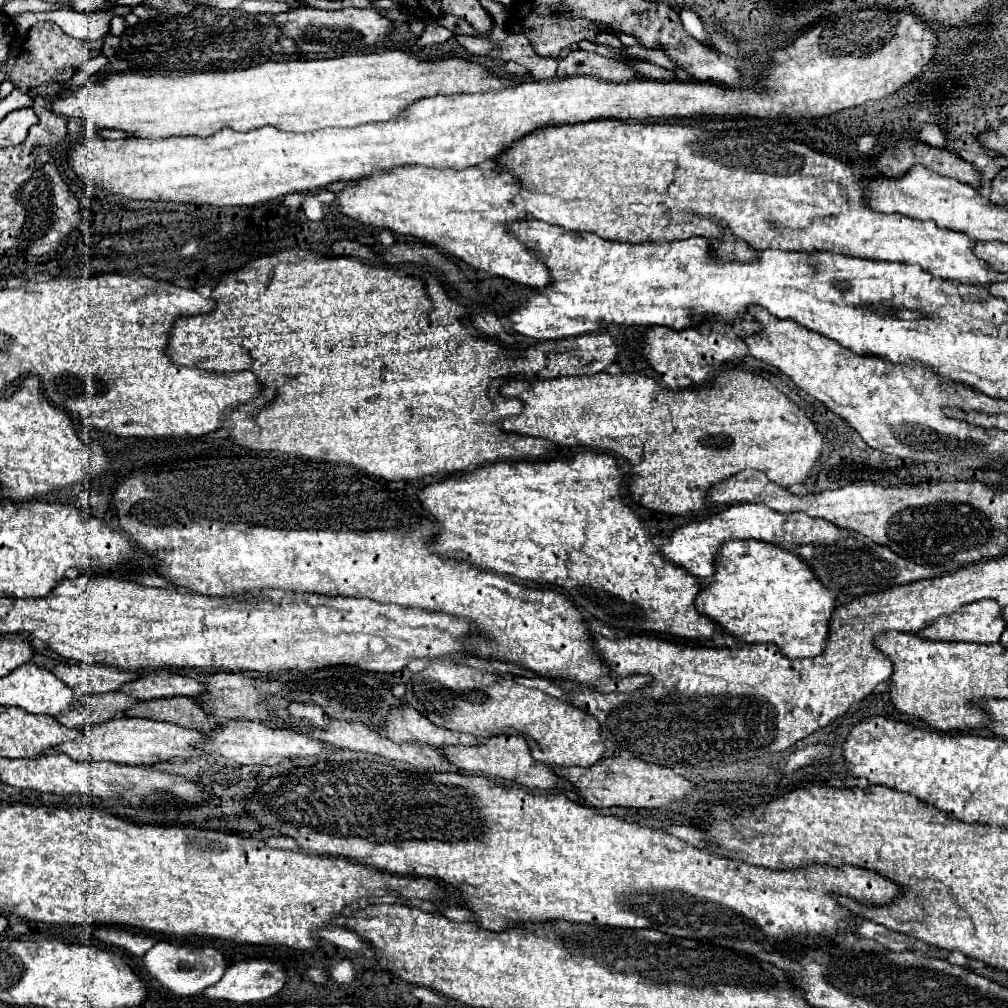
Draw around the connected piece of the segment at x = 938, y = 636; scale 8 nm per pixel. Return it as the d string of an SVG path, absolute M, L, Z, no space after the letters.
M979 600L959 608L953 614L945 614L927 622L917 636L927 640L995 644L999 642L1003 630L1005 620L1001 618L1001 606L993 600Z

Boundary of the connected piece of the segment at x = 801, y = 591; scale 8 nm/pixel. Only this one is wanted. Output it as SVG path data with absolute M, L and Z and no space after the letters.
M725 540L715 556L715 574L711 582L697 594L695 608L699 614L707 616L723 628L725 634L747 644L775 644L783 656L813 658L821 654L823 644L829 638L829 618L835 608L835 596L821 586L821 582L811 574L805 562L793 552L757 540Z

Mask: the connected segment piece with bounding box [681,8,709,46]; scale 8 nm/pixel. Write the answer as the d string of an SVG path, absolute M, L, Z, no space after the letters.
M683 8L683 10L681 10L681 22L683 22L685 30L687 30L693 38L697 38L699 42L703 42L703 44L709 46L709 36L707 36L707 32L703 30L703 24L701 24L699 16L697 16L693 10Z

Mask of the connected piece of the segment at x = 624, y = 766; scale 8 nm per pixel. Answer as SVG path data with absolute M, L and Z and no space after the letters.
M601 758L589 768L553 768L555 774L569 780L575 786L579 798L595 808L629 806L629 808L659 808L671 800L681 800L693 788L691 782L673 774L669 768L645 764L629 758Z

